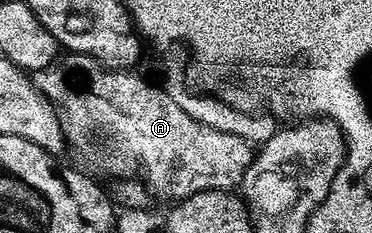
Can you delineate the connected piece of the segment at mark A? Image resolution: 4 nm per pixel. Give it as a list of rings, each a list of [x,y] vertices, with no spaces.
[[[65,51],[52,61],[49,68],[39,73],[38,87],[51,100],[60,116],[67,147],[70,152],[72,148],[76,155],[75,163],[97,177],[124,178],[129,175],[128,168],[140,168],[139,175],[149,193],[156,195],[157,192],[165,196],[168,202],[184,200],[199,192],[235,189],[252,164],[253,145],[235,134],[223,133],[222,130],[195,121],[164,92],[159,83],[151,84],[134,73],[132,70],[105,68],[92,56],[69,51]]]

